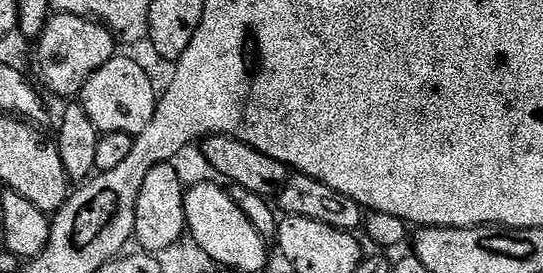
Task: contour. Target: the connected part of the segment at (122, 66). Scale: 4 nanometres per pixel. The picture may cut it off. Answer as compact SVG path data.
M117 54L101 70L94 72L85 82L81 93L83 109L97 126L99 133L120 132L137 137L149 122L153 122L155 105L157 103L157 88L151 81L151 76L135 60L123 54Z

